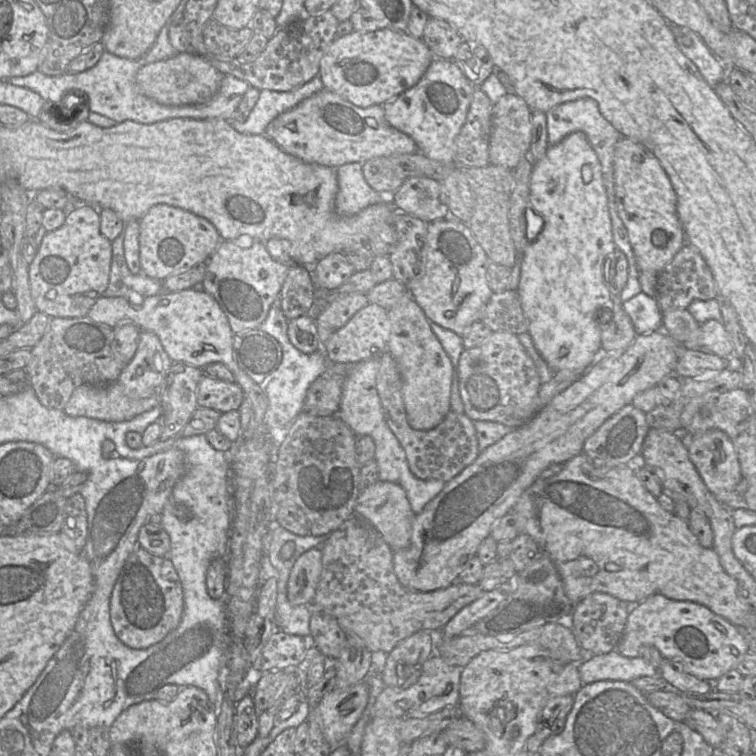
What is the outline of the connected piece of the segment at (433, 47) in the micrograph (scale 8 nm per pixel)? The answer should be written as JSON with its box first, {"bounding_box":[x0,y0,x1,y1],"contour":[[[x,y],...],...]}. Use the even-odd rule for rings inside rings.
{"bounding_box":[422,18,463,59],"contour":[[[429,18],[422,35],[435,58],[453,59],[463,39],[447,21]]]}

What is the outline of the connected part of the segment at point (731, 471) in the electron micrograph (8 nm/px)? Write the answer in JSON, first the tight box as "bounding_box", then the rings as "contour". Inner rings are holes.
{"bounding_box":[682,430,742,493],"contour":[[[708,430],[693,436],[682,432],[690,461],[709,491],[714,493],[734,489],[742,479],[736,450],[730,438],[721,430]]]}

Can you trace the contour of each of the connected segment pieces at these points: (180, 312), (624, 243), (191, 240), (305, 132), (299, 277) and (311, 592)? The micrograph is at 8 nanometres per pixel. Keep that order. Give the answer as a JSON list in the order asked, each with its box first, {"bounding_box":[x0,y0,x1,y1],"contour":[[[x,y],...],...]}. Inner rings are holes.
[{"bounding_box":[87,288,267,440],"contour":[[[188,288],[176,292],[164,291],[144,298],[142,305],[134,306],[125,297],[101,296],[88,311],[87,316],[95,322],[114,328],[123,322],[133,322],[141,330],[156,334],[168,354],[175,362],[183,362],[203,368],[213,362],[223,363],[232,373],[234,382],[240,386],[251,405],[251,419],[241,439],[246,440],[266,425],[267,398],[256,382],[241,370],[234,358],[233,332],[227,316],[218,302],[205,290]]]},{"bounding_box":[546,98,642,302],"contour":[[[579,98],[574,101],[561,103],[546,112],[548,143],[550,146],[558,144],[569,134],[581,131],[585,133],[590,145],[594,149],[603,173],[604,185],[608,198],[608,208],[611,218],[613,241],[616,248],[624,253],[628,261],[628,279],[625,287],[619,294],[621,302],[626,302],[642,292],[639,283],[640,271],[629,241],[628,232],[617,213],[616,195],[614,188],[614,148],[622,134],[601,114],[597,103],[591,98]]]},{"bounding_box":[140,204,223,280],"contour":[[[168,204],[151,207],[140,219],[140,265],[142,273],[164,280],[176,272],[207,262],[223,239],[206,218]]]},{"bounding_box":[265,89,418,169],"contour":[[[328,89],[277,116],[267,126],[265,135],[290,155],[335,169],[346,163],[418,151],[409,135],[387,122],[383,105],[362,108]]]},{"bounding_box":[279,263,314,321],"contour":[[[291,263],[281,287],[279,301],[288,321],[308,313],[314,301],[314,284],[306,267]]]},{"bounding_box":[287,547,322,605],"contour":[[[319,547],[304,552],[295,561],[287,582],[287,597],[292,605],[312,603],[322,571]]]}]

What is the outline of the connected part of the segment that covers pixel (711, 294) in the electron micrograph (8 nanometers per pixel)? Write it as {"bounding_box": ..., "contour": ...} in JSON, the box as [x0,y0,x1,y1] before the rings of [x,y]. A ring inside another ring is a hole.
{"bounding_box":[655,243,718,313],"contour":[[[685,243],[673,259],[657,274],[655,299],[662,313],[687,309],[694,300],[717,299],[718,292],[712,271],[698,248]]]}

